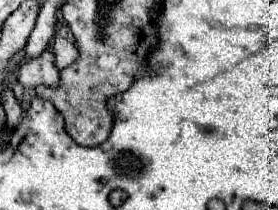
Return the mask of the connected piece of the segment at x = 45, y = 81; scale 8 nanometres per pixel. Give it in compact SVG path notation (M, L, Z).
M46 50L42 56L26 62L20 68L18 74L18 82L24 88L36 88L36 86L50 86L56 88L60 84L60 70L56 66L54 54L50 50Z

